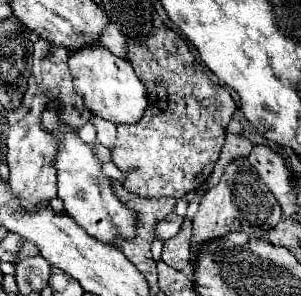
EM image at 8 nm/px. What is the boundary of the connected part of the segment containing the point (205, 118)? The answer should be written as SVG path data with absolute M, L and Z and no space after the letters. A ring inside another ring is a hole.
M152 29L150 37L146 37L146 41L134 41L128 37L126 55L128 55L130 63L134 65L136 73L140 73L140 79L152 93L154 101L148 103L148 107L138 123L118 125L116 147L110 151L112 161L124 173L124 187L130 193L136 193L142 197L156 197L156 199L160 199L160 197L180 199L186 191L192 191L192 189L204 185L206 179L210 177L210 173L220 157L220 149L222 149L224 137L226 137L226 127L232 119L236 103L224 85L214 83L214 79L210 79L210 73L206 71L206 67L200 61L198 61L198 69L196 69L196 57L190 51L186 39L170 29ZM158 85L166 85L166 91L170 95L170 101L164 109L160 109L158 99L156 99Z

